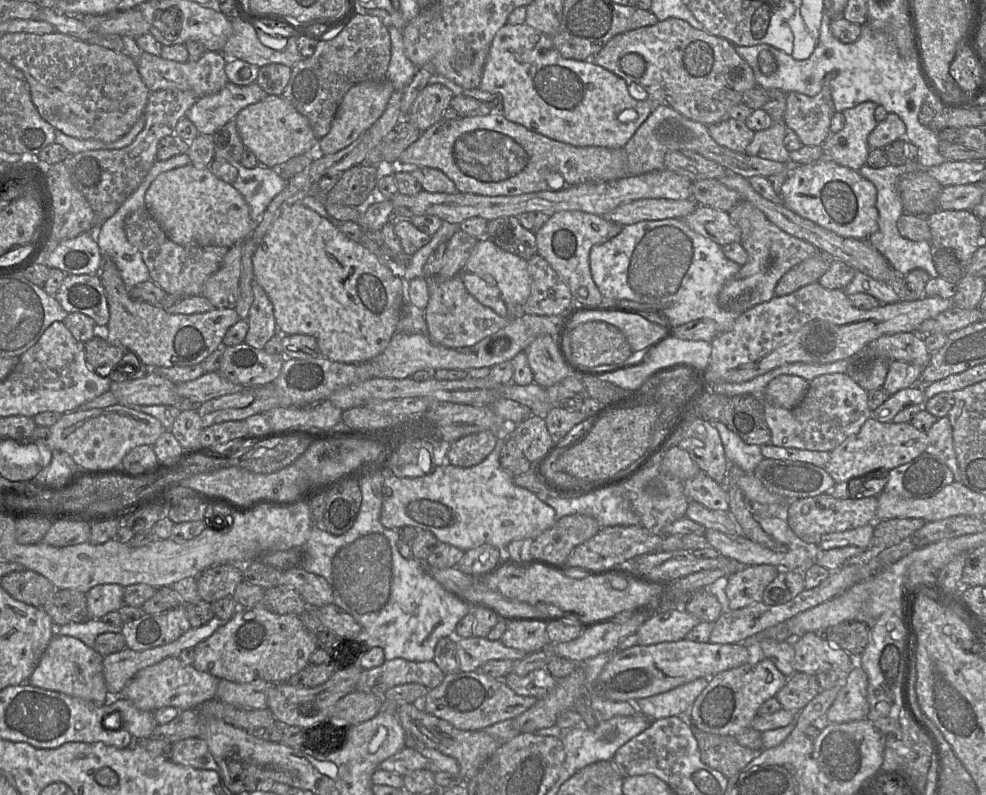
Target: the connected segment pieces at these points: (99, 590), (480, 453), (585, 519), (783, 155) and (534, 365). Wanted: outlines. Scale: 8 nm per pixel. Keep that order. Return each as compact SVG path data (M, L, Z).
M100 584L87 594L87 608L91 619L100 619L105 614L118 611L124 604L125 587L119 584Z
M492 431L472 433L452 442L448 453L451 465L468 468L480 464L492 452L497 435Z
M564 516L534 539L531 557L542 563L565 563L569 553L598 533L600 528L598 521L591 516Z
M774 122L768 129L755 132L745 153L750 156L787 163L790 152L785 149L783 144L787 130L784 122Z
M552 335L538 337L524 352L533 372L534 382L543 388L553 386L572 374L563 362Z

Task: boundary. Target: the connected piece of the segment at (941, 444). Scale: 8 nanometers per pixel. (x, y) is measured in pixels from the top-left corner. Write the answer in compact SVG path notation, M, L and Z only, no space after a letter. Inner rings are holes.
M947 416L938 418L927 432L925 452L940 459L952 471L954 480L960 481L960 471L953 443L953 429Z

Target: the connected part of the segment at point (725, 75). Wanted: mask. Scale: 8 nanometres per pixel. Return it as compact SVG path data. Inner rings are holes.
M668 18L652 26L618 34L592 61L623 79L632 98L649 99L654 107L659 104L669 106L686 118L706 126L730 118L730 109L741 104L743 94L757 85L752 68L736 53L731 42L706 30L694 29L679 18ZM628 53L643 57L645 72L641 77L622 71L619 61Z

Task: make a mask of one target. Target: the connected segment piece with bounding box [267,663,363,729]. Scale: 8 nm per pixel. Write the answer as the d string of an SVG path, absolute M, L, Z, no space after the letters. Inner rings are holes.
M353 663L345 667L338 667L325 683L316 687L299 687L287 682L275 684L268 692L267 708L271 710L277 722L286 726L299 726L307 729L328 720L329 713L337 701L355 690L362 672L363 669L359 663Z

